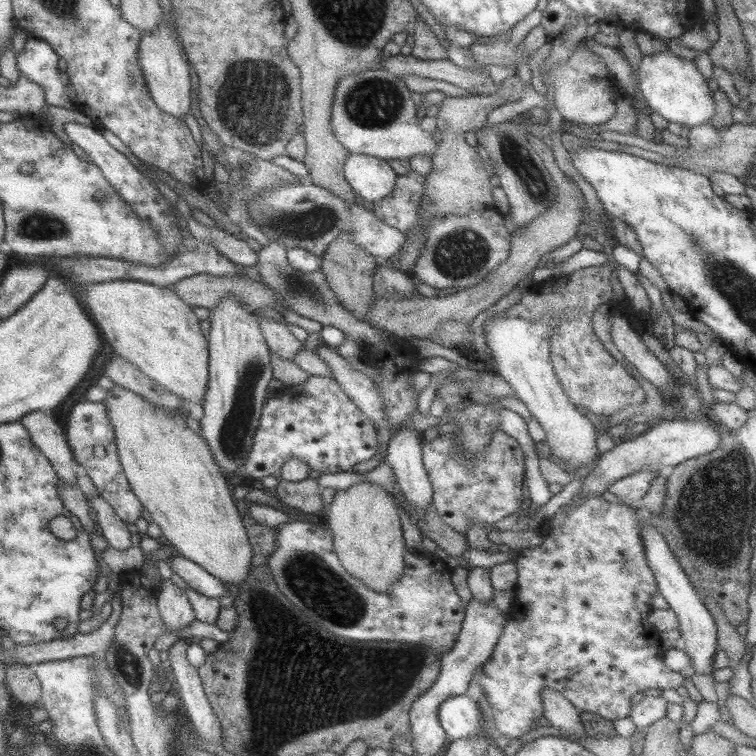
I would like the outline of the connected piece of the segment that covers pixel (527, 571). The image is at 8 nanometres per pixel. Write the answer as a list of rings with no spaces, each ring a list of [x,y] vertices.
[[[586,498],[586,500],[576,500],[570,508],[562,508],[538,528],[538,534],[543,538],[540,546],[534,548],[523,548],[517,551],[514,564],[518,570],[517,587],[515,593],[515,605],[512,606],[508,614],[507,623],[502,631],[502,636],[498,639],[492,654],[482,670],[476,675],[476,682],[484,692],[483,699],[490,704],[490,711],[495,720],[498,730],[506,734],[507,738],[514,741],[519,736],[526,734],[533,728],[533,724],[538,717],[543,715],[544,705],[542,705],[541,692],[543,688],[553,688],[564,695],[566,700],[572,702],[578,711],[595,712],[599,716],[613,721],[617,718],[628,717],[632,711],[632,697],[637,692],[643,692],[650,688],[677,689],[684,684],[684,676],[680,672],[673,671],[664,663],[665,650],[661,646],[660,635],[650,634],[652,627],[649,624],[649,614],[653,609],[651,598],[658,591],[654,573],[650,571],[646,563],[646,553],[639,527],[637,506],[626,506],[622,504],[610,504],[603,498]]]

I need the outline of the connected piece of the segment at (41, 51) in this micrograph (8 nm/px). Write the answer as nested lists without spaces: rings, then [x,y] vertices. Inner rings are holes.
[[[29,36],[23,51],[17,53],[16,66],[22,76],[44,88],[48,105],[75,110],[77,94],[63,92],[58,69],[59,54],[45,40]]]

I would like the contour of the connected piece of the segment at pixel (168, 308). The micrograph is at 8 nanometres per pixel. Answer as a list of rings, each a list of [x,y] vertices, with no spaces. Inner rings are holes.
[[[114,279],[88,285],[83,302],[104,341],[113,346],[116,355],[123,356],[160,386],[183,398],[187,406],[190,403],[203,403],[205,388],[209,383],[209,339],[204,336],[193,307],[186,304],[172,287]]]

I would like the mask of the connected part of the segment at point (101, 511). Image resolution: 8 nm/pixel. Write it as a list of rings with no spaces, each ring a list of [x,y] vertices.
[[[100,496],[88,497],[90,508],[96,512],[97,526],[109,546],[118,551],[128,550],[132,546],[128,524],[115,513],[115,510]]]

